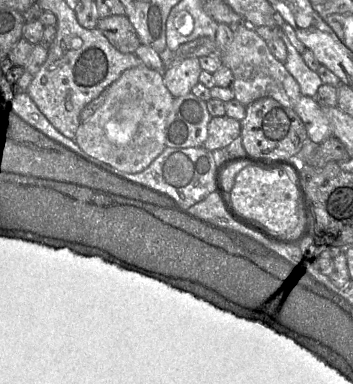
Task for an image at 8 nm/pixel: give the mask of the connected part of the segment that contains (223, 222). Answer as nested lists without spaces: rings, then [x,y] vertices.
[[[215,191],[191,206],[188,212],[217,227],[233,229],[246,235],[250,232],[250,229],[238,224],[228,215]]]

